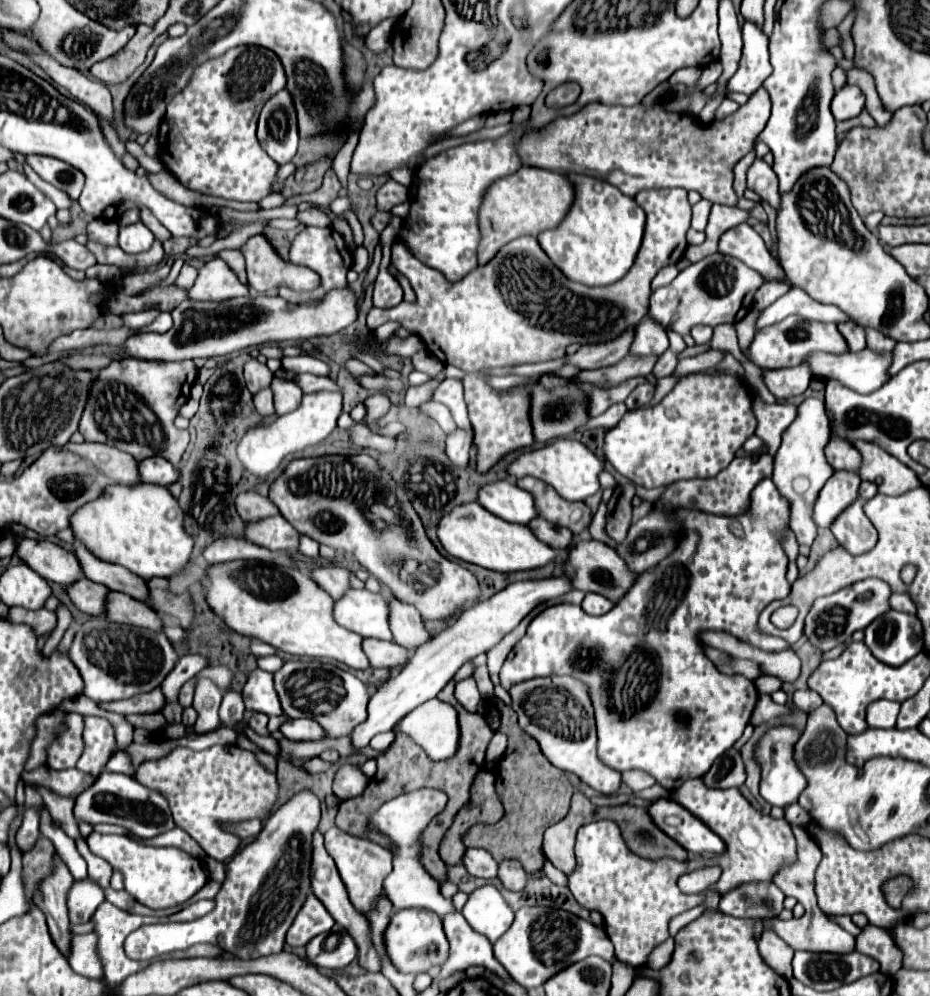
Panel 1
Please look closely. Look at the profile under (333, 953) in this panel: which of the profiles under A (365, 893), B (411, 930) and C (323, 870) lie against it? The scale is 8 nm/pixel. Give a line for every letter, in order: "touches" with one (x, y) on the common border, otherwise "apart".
A: apart
B: apart
C: touches (350, 936)

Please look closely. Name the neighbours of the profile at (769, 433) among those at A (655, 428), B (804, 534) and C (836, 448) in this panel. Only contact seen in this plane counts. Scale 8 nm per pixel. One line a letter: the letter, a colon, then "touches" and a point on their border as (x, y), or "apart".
A: touches (752, 408)
B: touches (785, 430)
C: apart

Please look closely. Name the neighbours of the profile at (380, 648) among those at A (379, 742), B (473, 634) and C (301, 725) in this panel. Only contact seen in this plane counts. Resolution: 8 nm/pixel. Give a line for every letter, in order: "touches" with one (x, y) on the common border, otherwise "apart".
A: apart
B: touches (404, 665)
C: apart

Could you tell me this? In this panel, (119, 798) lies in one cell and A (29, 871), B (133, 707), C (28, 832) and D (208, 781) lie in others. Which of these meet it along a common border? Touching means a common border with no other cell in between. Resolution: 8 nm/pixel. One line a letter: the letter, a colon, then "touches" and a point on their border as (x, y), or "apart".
A: apart
B: apart
C: apart
D: touches (159, 793)

